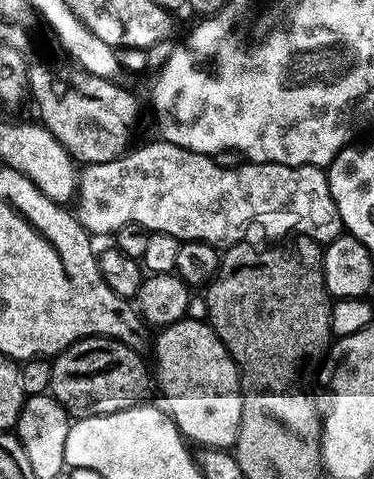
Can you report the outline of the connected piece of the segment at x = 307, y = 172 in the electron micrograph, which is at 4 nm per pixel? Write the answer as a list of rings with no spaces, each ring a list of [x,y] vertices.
[[[160,138],[154,140],[154,144],[134,147],[117,160],[90,164],[80,173],[75,193],[75,215],[86,232],[94,237],[105,236],[108,232],[109,235],[115,234],[128,224],[137,224],[150,234],[162,232],[171,234],[182,242],[214,246],[242,243],[246,239],[245,231],[252,224],[270,224],[273,228],[297,224],[298,233],[312,237],[322,246],[342,235],[341,215],[335,206],[335,198],[331,198],[328,175],[322,169],[252,162],[241,162],[238,168],[228,168],[225,164],[216,164],[212,155],[192,152],[183,146],[168,144]]]

